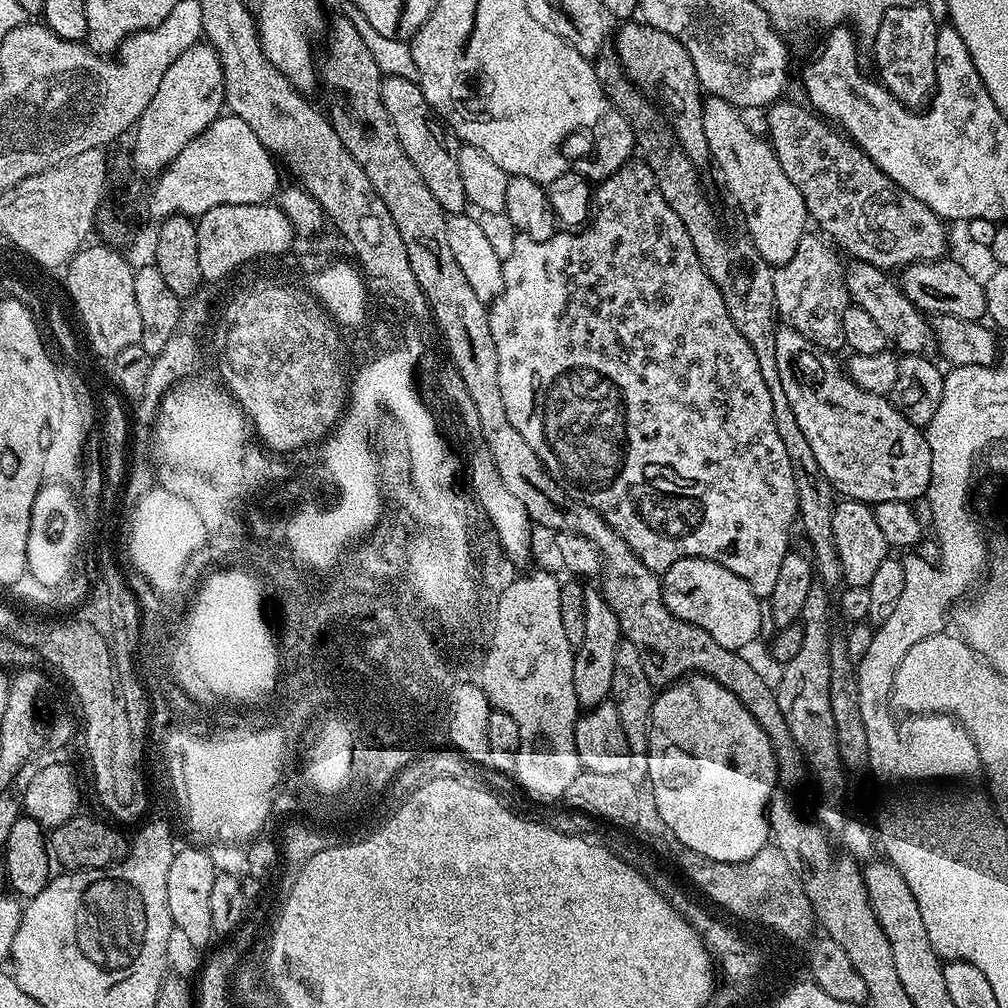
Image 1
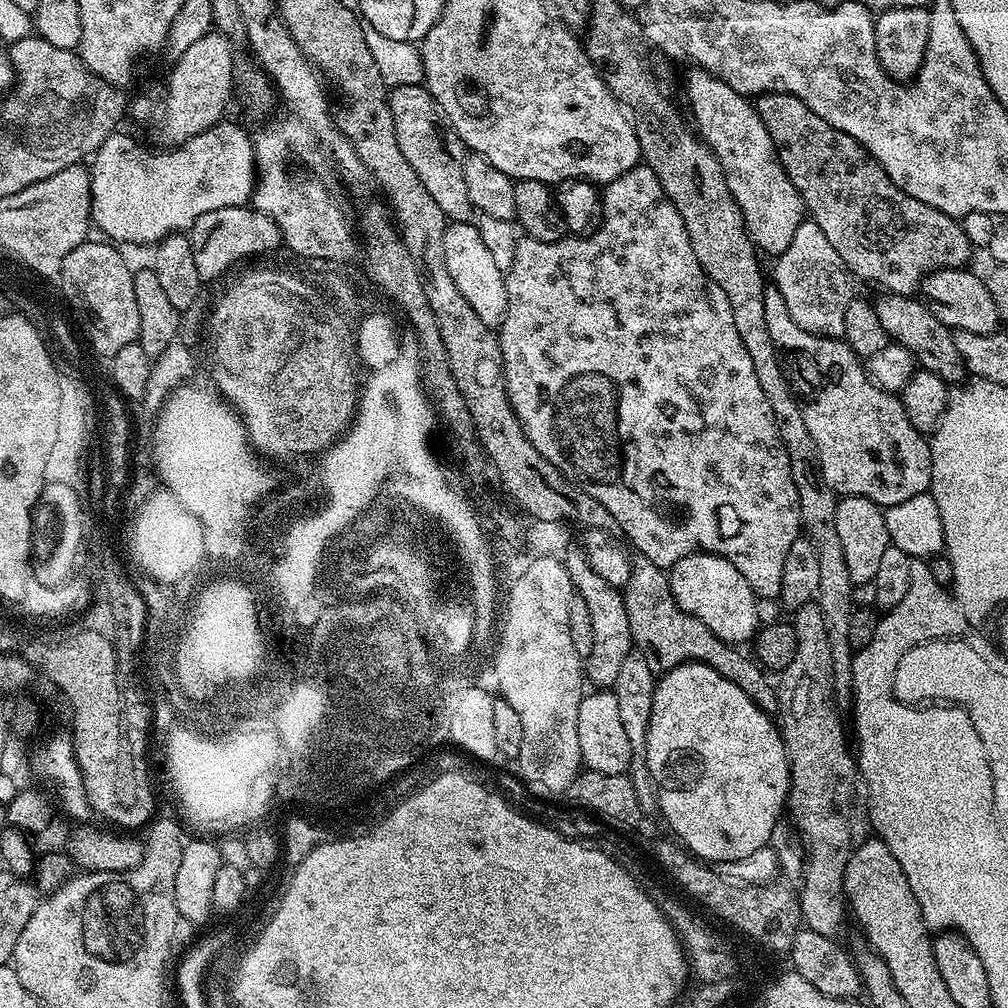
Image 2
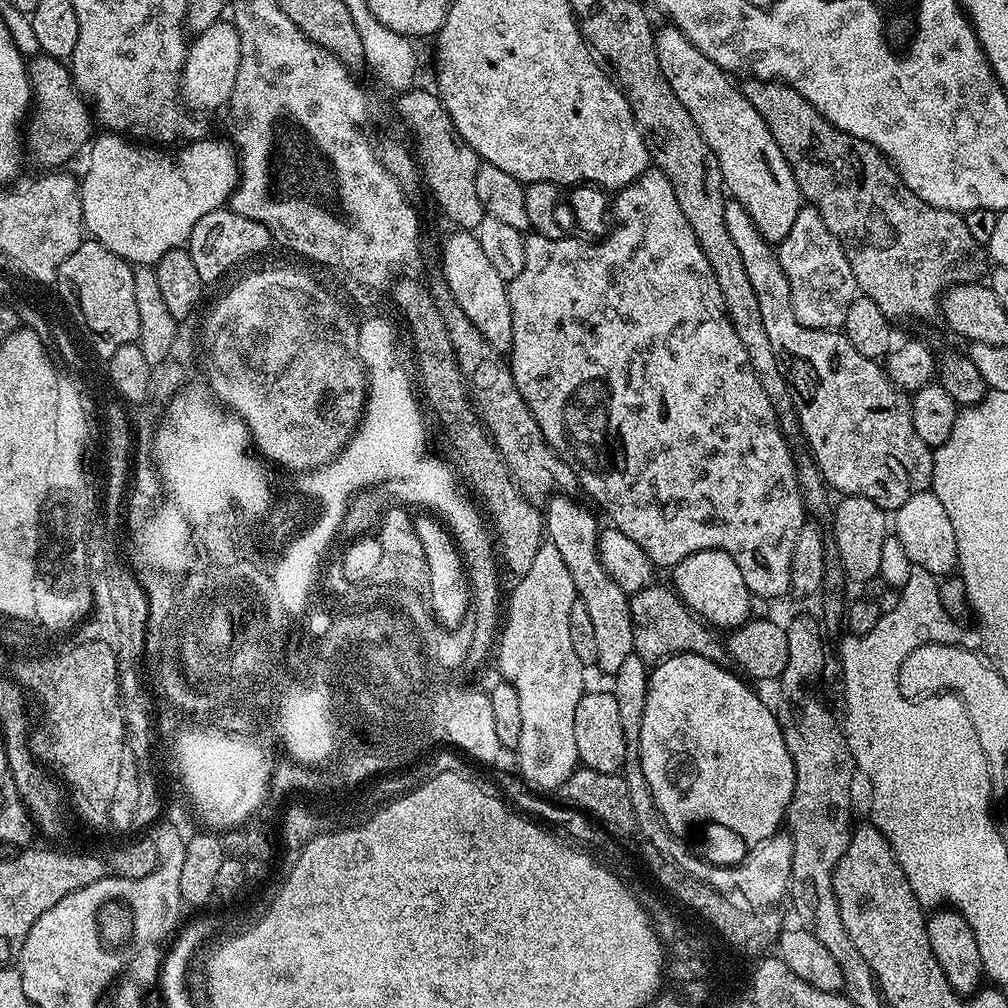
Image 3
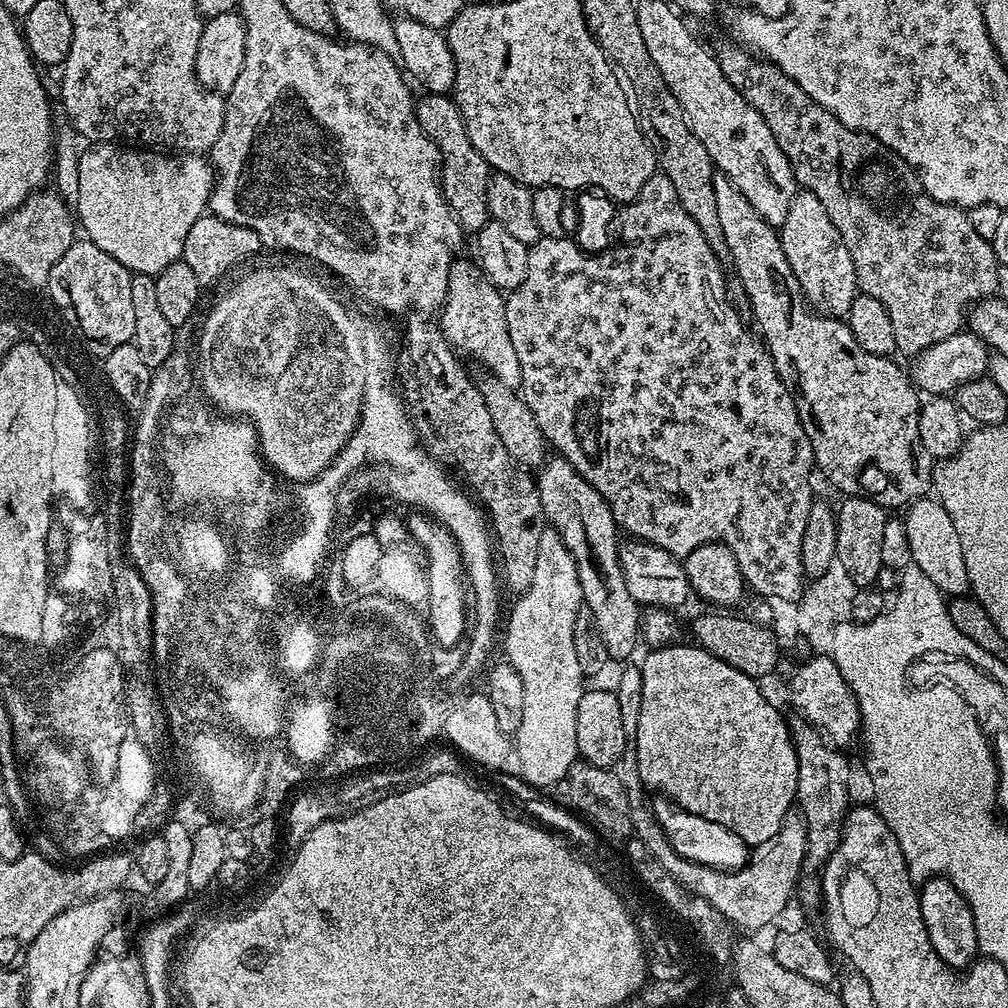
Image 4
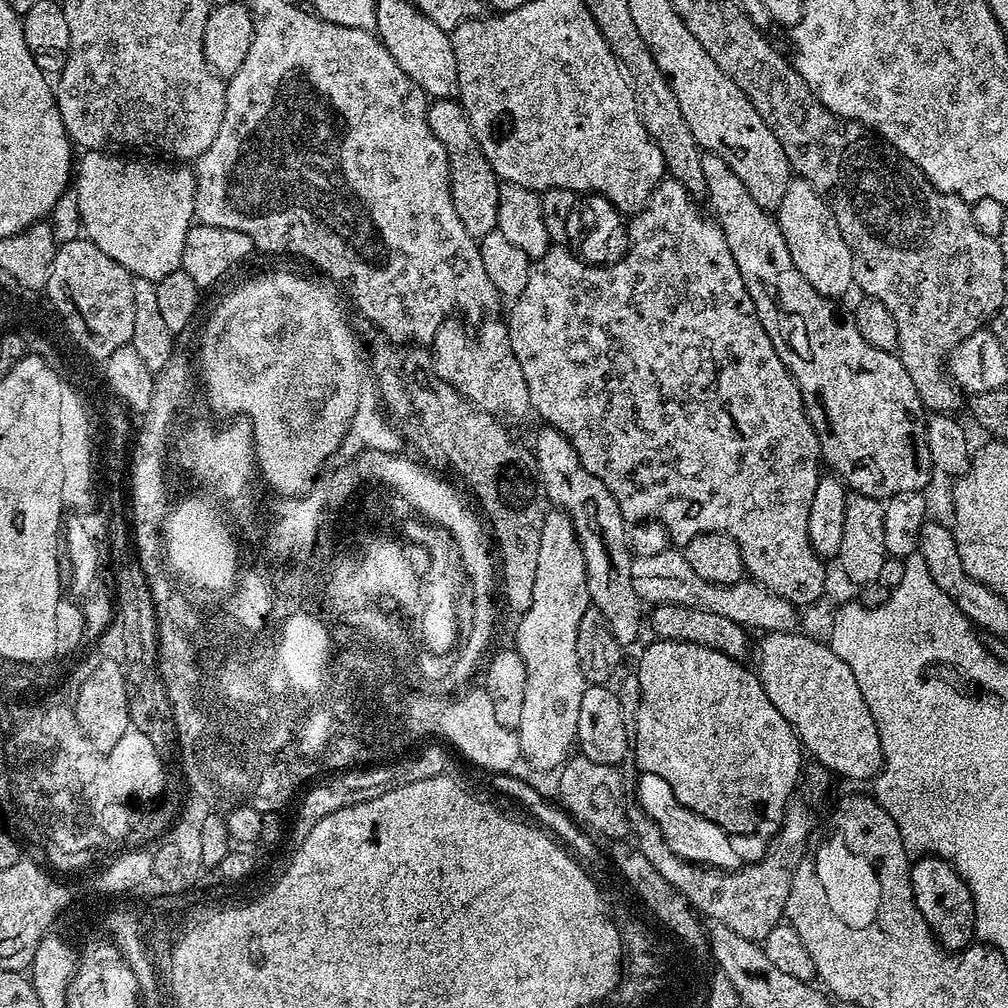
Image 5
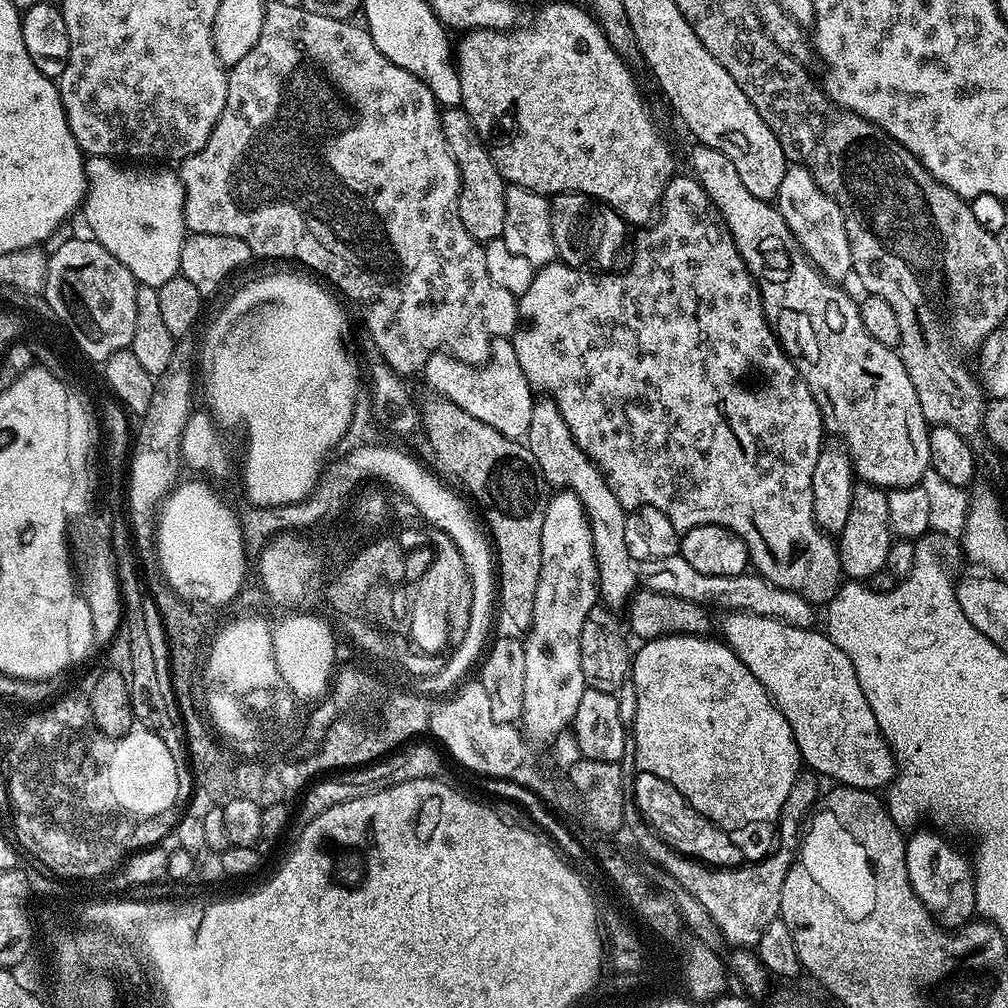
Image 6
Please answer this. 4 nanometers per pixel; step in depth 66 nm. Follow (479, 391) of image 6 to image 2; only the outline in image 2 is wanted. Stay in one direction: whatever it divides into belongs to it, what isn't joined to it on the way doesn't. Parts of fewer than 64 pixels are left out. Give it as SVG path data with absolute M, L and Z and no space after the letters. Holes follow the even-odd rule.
M452 222L446 230L445 239L446 270L454 278L454 286L462 292L462 298L470 302L474 314L486 322L486 326L495 329L504 320L508 295L506 294L506 273L498 270L486 245L482 243L479 227L472 222Z

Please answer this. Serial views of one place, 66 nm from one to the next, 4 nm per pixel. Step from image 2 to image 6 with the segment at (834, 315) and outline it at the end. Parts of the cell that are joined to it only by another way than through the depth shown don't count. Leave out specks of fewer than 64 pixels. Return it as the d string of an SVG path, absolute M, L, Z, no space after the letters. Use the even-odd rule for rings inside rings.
M792 164L786 174L782 174L782 186L778 186L774 203L786 226L790 226L798 246L807 254L808 261L828 280L844 282L852 272L852 255L846 222L836 199L820 188L808 168L802 164Z

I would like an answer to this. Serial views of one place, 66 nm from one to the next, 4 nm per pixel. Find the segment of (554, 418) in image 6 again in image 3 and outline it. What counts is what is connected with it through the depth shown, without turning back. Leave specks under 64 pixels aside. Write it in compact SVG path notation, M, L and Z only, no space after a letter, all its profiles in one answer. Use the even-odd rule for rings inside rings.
M557 494L547 501L543 509L544 530L547 539L562 554L570 578L574 578L574 590L577 597L586 602L586 611L594 626L598 658L597 669L615 674L618 666L634 654L634 626L630 614L630 596L623 592L614 578L603 568L599 558L599 538L601 525L596 525L597 513L587 503L579 504L579 499ZM588 508L589 509L588 509ZM592 512L593 513L592 513ZM596 515L596 516L595 516Z

